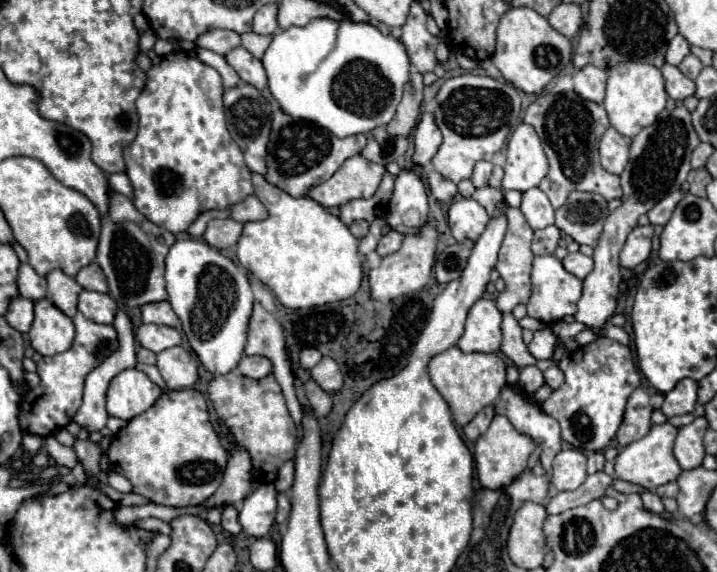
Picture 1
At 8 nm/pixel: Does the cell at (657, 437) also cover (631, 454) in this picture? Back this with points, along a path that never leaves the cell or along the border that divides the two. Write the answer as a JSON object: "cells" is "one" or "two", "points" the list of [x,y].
{"cells":"one","points":[[644,448]]}

